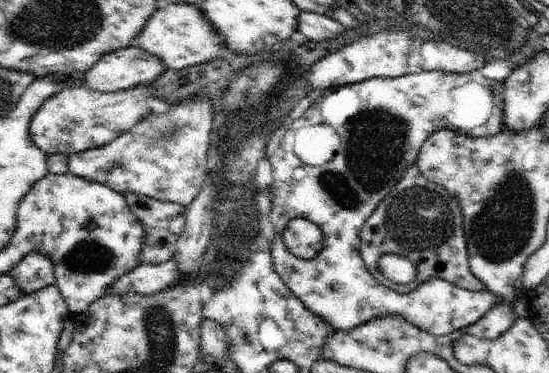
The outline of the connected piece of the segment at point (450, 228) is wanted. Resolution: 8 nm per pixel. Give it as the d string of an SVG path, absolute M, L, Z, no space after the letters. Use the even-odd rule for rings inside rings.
M417 165L409 166L409 170L403 174L401 182L397 182L397 186L391 190L387 199L383 199L373 214L367 218L363 228L361 229L361 256L365 260L367 270L379 280L383 280L385 286L393 288L397 292L411 292L415 288L419 288L423 282L427 282L430 278L443 278L463 290L470 290L471 292L481 292L484 289L483 282L481 282L471 271L468 263L467 240L466 234L463 230L462 210L459 200L451 196L442 186L427 180L419 170ZM398 253L406 255L407 260L411 260L417 268L415 280L411 280L407 286L395 286L391 284L389 278L385 278L379 270L373 268L373 254L387 254Z

